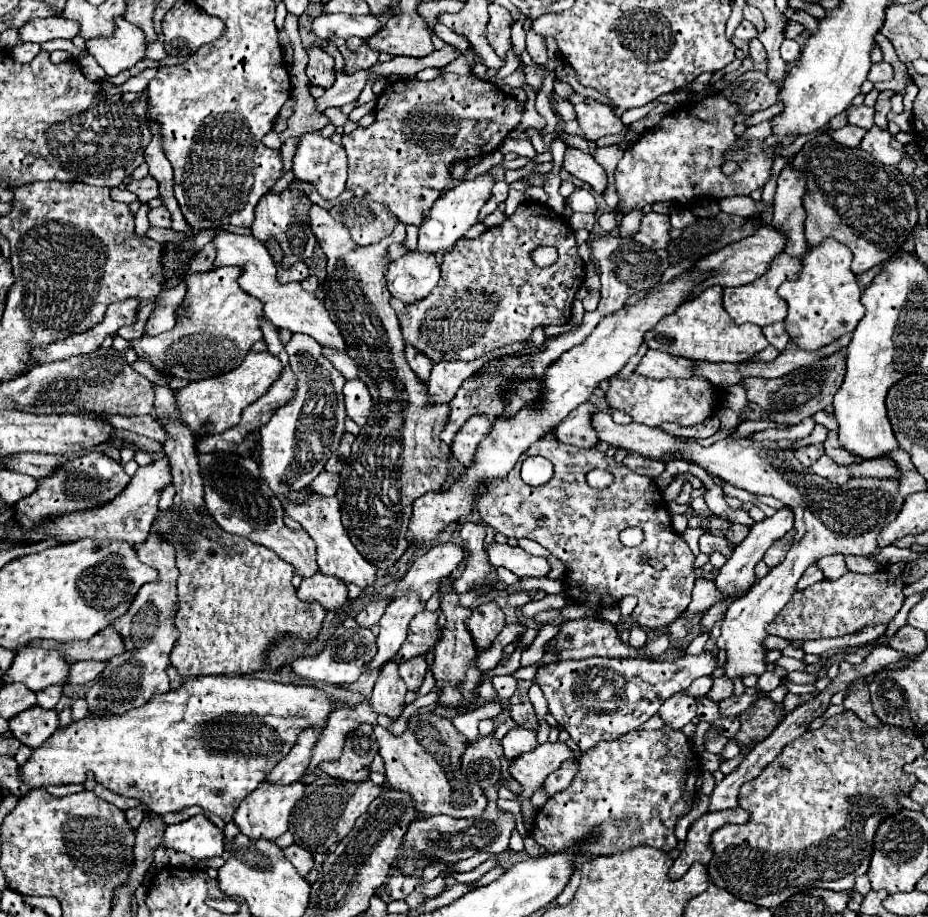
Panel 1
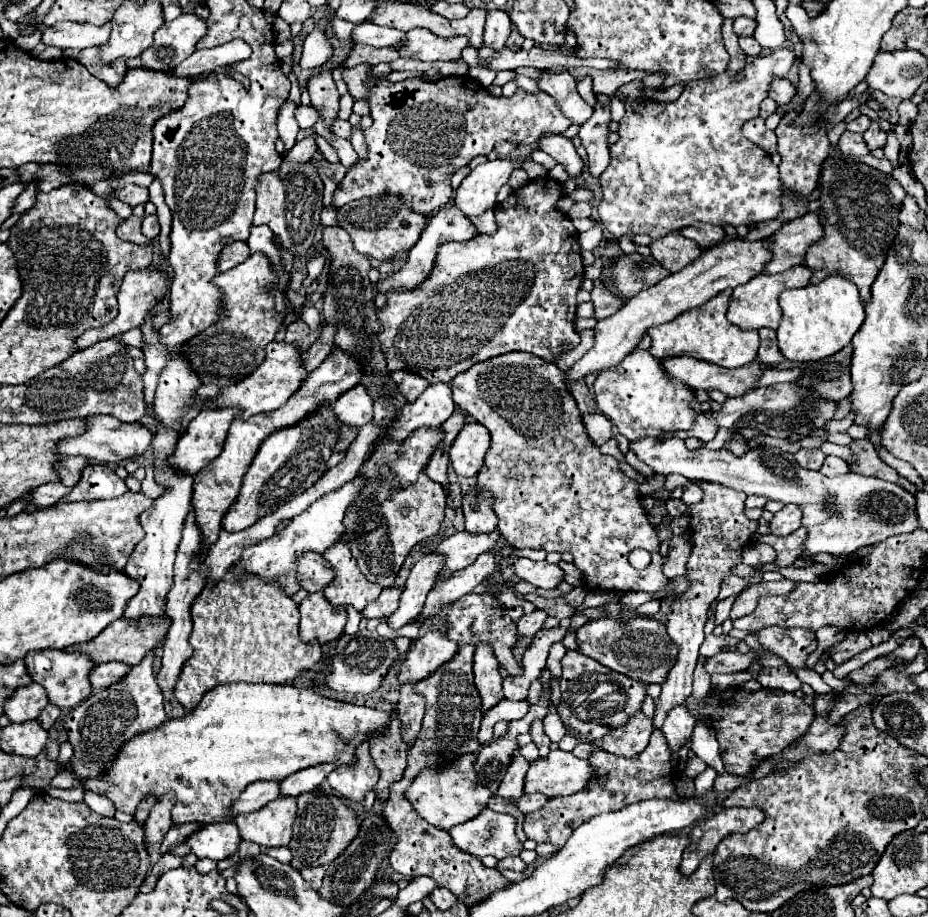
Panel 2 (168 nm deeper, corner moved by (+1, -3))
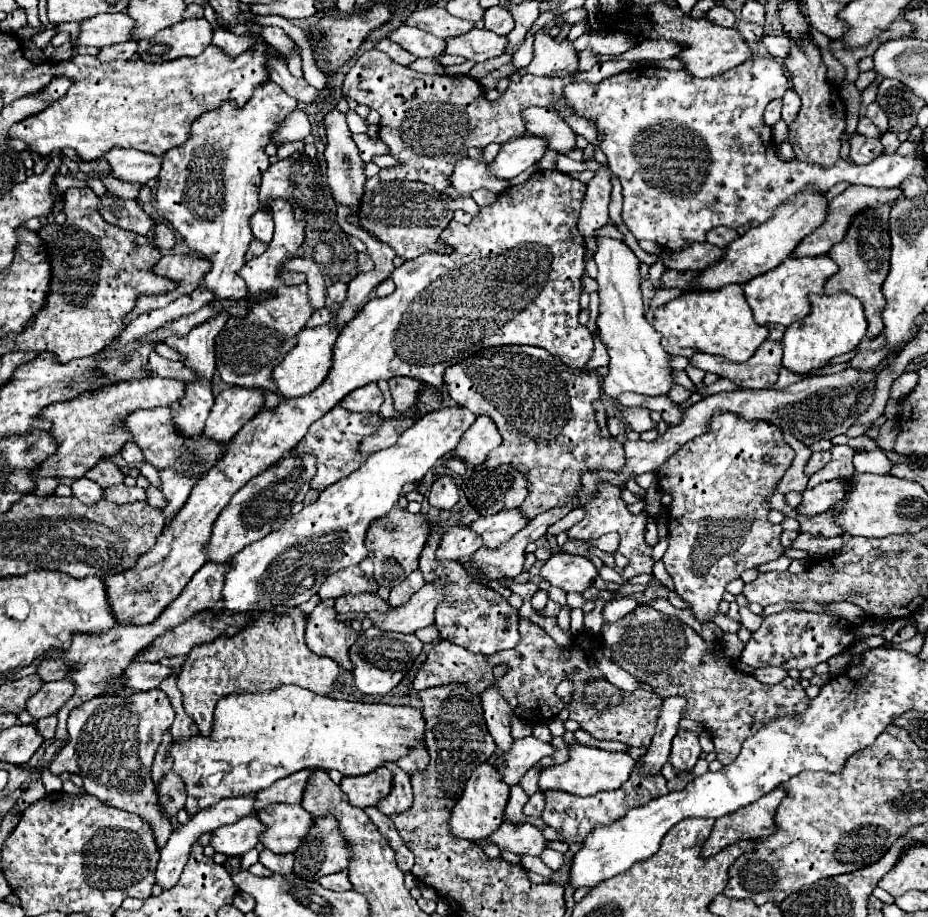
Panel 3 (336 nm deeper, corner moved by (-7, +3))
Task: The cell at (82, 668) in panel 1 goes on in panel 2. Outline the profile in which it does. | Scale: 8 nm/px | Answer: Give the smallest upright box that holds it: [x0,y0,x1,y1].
[90,662,130,688]

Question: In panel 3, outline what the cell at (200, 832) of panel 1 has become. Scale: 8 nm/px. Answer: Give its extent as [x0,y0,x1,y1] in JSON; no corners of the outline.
[212,816,264,856]

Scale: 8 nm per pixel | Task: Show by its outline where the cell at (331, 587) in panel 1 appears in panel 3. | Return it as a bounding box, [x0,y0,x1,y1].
[306,600,358,670]

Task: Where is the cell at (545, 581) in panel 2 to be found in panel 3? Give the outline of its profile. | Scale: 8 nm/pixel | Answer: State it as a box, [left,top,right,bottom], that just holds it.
[542,552,598,592]

